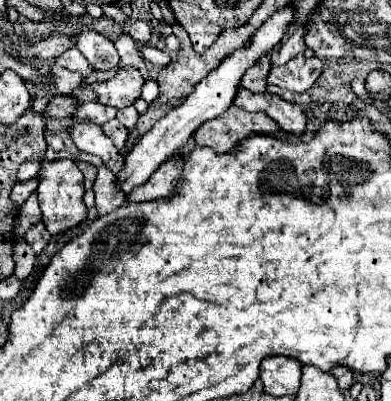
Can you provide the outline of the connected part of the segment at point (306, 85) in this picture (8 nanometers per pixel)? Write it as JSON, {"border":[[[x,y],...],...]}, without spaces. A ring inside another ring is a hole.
{"border":[[[296,55],[288,63],[272,69],[268,75],[268,83],[290,89],[294,93],[302,93],[314,85],[320,73],[322,73],[322,61],[318,57],[304,59],[304,55]]]}

